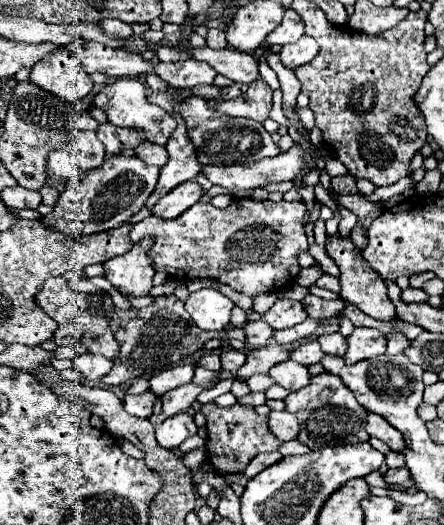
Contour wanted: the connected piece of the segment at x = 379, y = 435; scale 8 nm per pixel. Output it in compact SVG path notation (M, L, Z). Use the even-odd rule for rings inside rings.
M368 413L368 419L366 419L366 433L370 437L376 437L380 441L384 441L386 445L390 445L392 451L400 453L404 451L404 439L400 435L400 431L396 431L382 415L378 413Z

